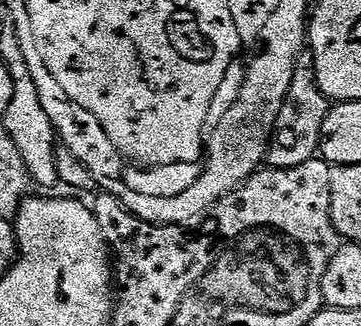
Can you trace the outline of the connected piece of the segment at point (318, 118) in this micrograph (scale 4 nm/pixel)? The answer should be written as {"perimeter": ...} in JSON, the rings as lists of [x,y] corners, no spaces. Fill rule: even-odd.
{"perimeter":[[[304,51],[298,56],[298,62],[288,87],[288,95],[280,107],[278,122],[274,124],[274,133],[270,137],[270,148],[266,150],[266,161],[272,169],[291,169],[300,167],[300,163],[315,160],[322,143],[324,119],[328,119],[332,108],[329,97],[320,91],[320,83],[314,70],[314,55]]]}

